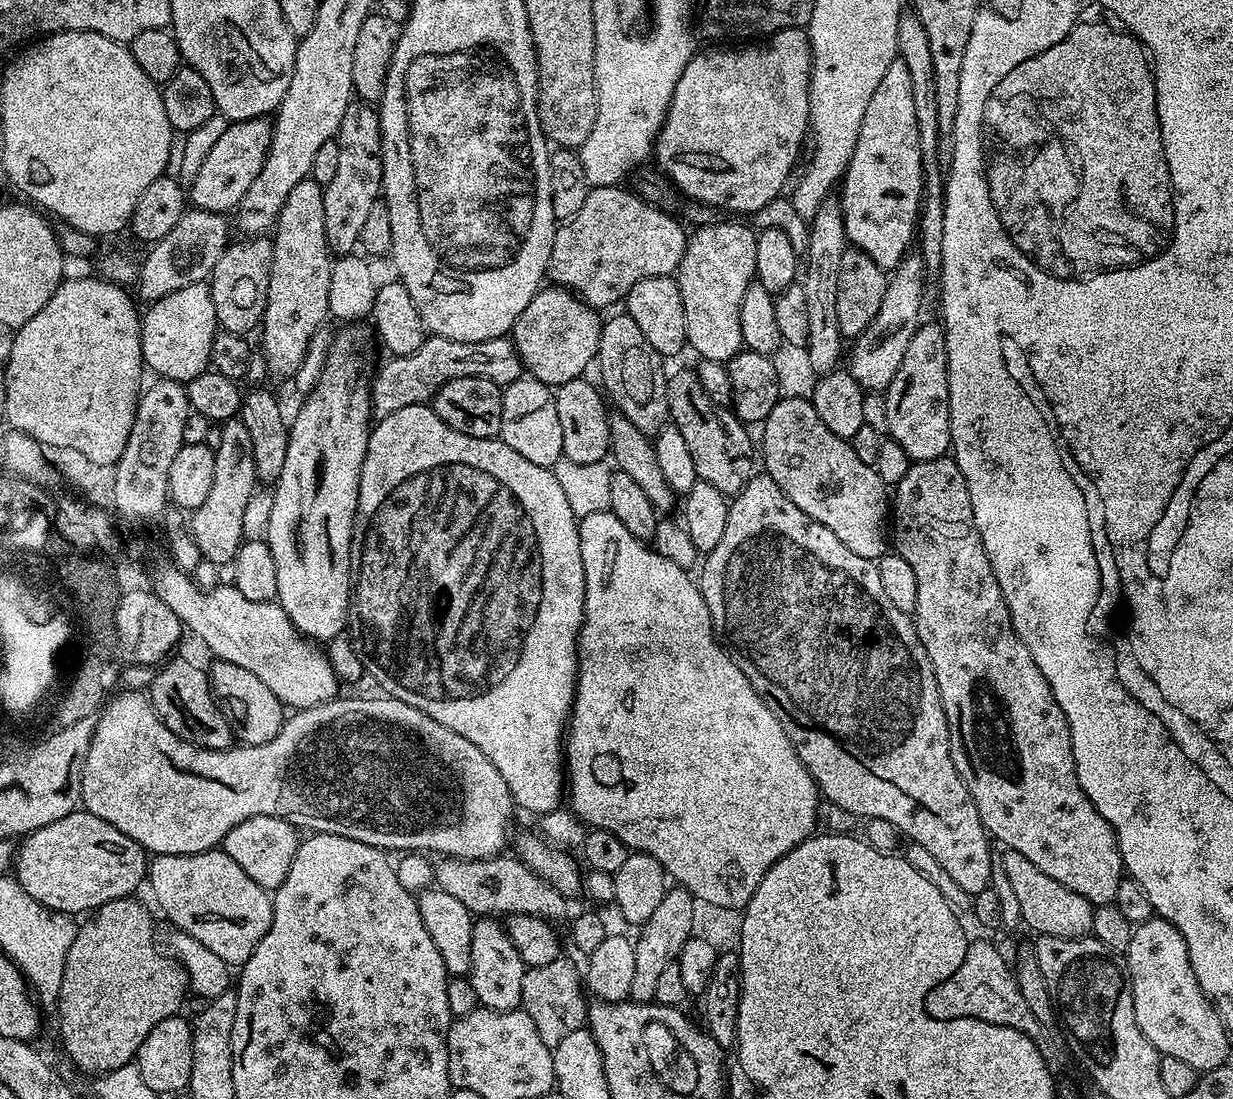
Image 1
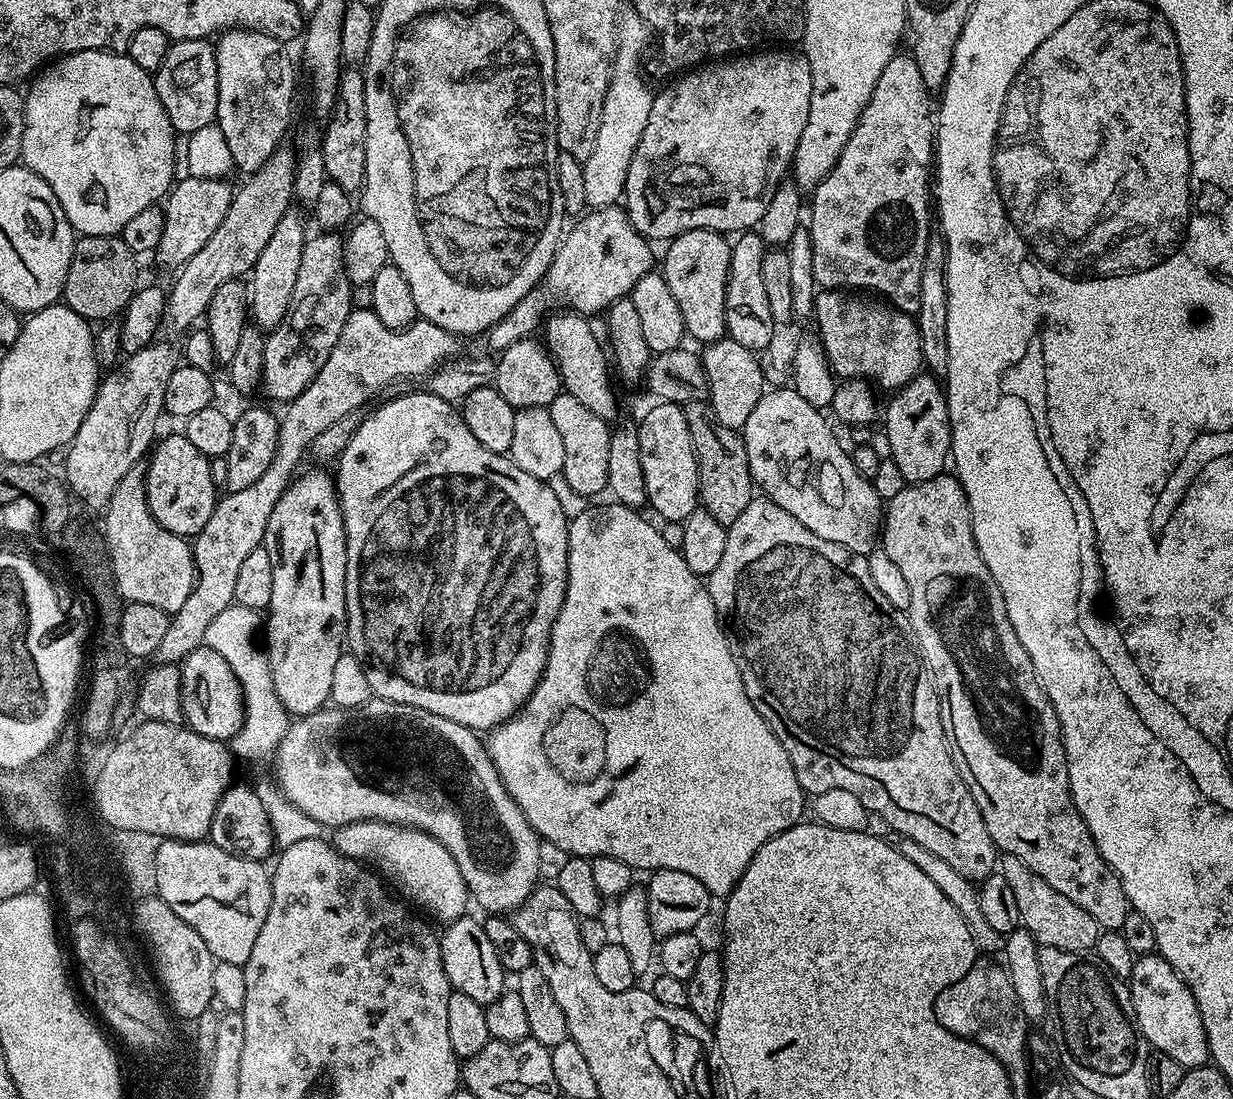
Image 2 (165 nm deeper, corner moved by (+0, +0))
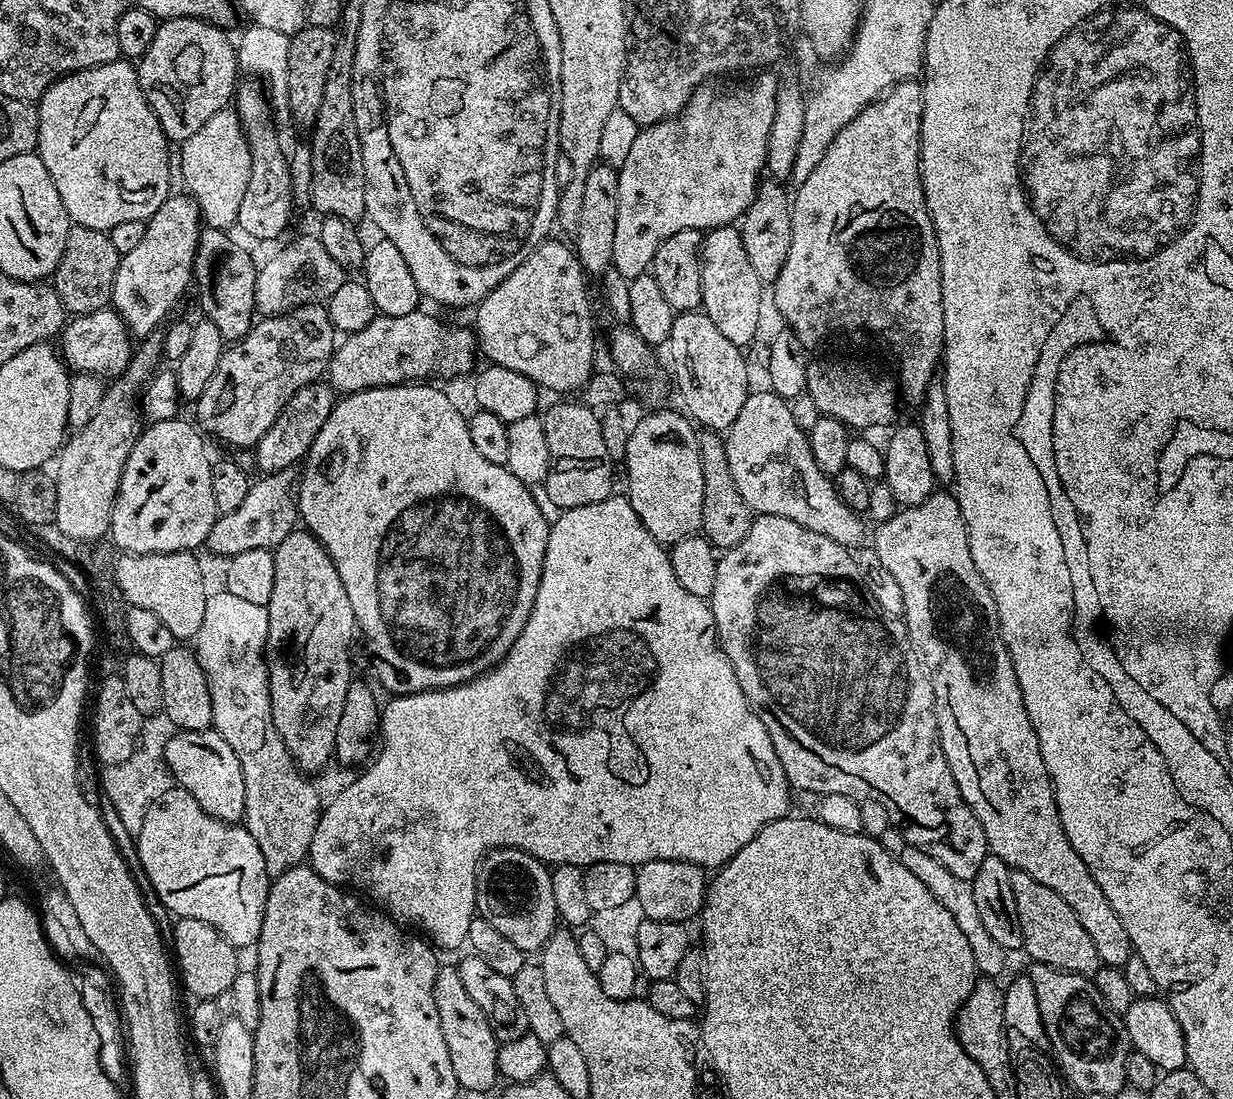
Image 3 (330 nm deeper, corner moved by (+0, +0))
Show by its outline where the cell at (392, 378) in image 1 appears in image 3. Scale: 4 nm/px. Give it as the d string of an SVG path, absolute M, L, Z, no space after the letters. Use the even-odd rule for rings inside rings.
M284 468L280 472L269 472L259 478L261 480L252 480L246 499L242 501L242 506L238 506L238 510L217 515L206 541L206 548L214 555L231 558L245 550L275 550L291 532L297 531L298 509L294 491L298 484L297 473L292 468Z

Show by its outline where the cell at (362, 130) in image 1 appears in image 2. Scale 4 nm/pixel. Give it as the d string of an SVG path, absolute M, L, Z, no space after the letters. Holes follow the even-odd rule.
M336 230L320 235L324 236L305 243L302 262L298 265L298 282L294 282L294 294L290 298L290 310L286 310L286 318L282 318L280 325L267 333L264 341L264 372L259 387L272 400L293 400L302 394L302 390L306 390L306 386L310 386L318 370L322 370L326 358L330 358L330 350L334 350L338 334L342 334L342 326L346 326L346 318L354 310L354 285L348 281L344 269L345 237Z

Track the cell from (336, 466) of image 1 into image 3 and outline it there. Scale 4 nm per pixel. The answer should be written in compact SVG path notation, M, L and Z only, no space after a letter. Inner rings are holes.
M307 530L291 532L283 544L279 544L274 550L274 566L276 577L274 578L274 594L270 594L268 610L268 642L266 645L266 659L268 662L268 685L270 686L270 698L272 699L272 717L274 724L285 743L286 750L295 760L296 767L305 773L313 774L323 766L327 760L333 759L336 750L336 739L338 738L338 721L342 719L342 706L346 702L346 690L354 683L352 676L352 639L357 639L358 629L354 618L354 609L350 607L350 598L346 594L346 586L342 586L342 580L338 578L338 570L330 558L330 554L318 542L318 538Z

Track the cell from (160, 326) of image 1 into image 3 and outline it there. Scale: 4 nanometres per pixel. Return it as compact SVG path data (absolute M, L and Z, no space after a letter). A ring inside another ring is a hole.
M111 307L72 316L59 333L59 340L58 351L73 373L89 372L101 378L115 378L123 376L128 365L132 363L134 337L122 317Z

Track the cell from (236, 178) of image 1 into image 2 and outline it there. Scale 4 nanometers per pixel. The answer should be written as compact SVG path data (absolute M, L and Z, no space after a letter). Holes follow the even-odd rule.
M188 176L184 181L177 183L169 191L162 207L166 226L162 232L162 240L158 242L154 253L154 259L160 264L165 264L171 270L179 269L222 226L222 218L226 218L226 210L230 210L230 202L234 195L233 185L228 185L227 179L215 180L214 178L198 178L197 176Z

